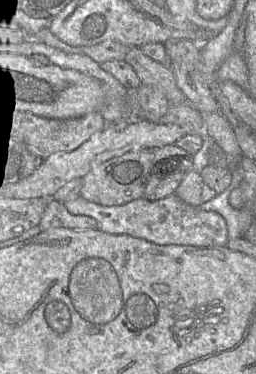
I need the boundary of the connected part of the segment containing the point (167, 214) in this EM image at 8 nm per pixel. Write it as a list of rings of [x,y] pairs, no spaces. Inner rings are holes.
[[[175,193],[155,201],[140,197],[126,204],[114,206],[99,205],[78,196],[64,202],[63,205],[74,215],[86,215],[95,219],[96,228],[105,233],[126,234],[158,245],[220,247],[226,246],[228,241],[226,222],[220,214],[189,205]]]

